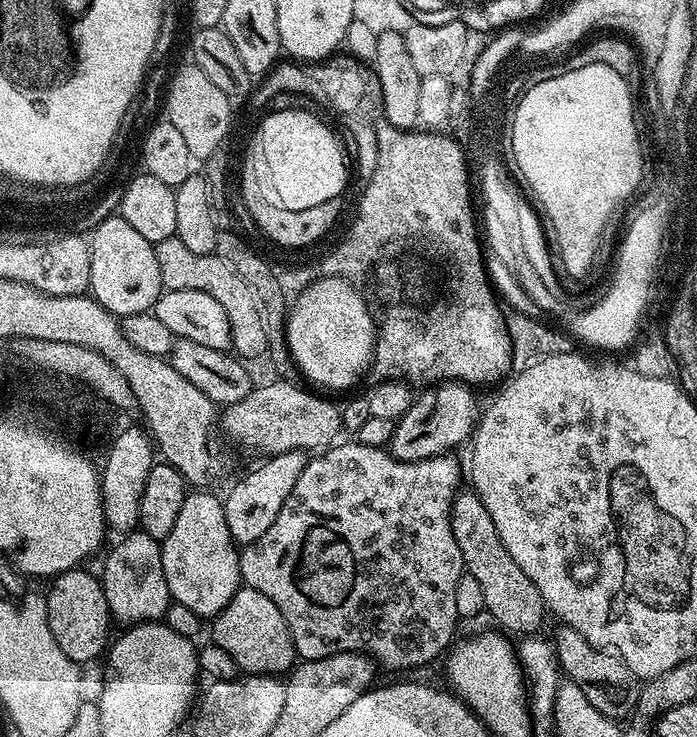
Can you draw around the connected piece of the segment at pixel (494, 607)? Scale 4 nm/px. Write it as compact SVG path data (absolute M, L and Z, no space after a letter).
M461 491L452 502L452 529L454 539L458 542L458 550L462 550L464 571L474 583L480 587L480 596L488 607L488 612L508 632L517 632L517 637L531 637L539 633L544 624L546 609L542 602L542 594L538 594L538 586L526 578L525 572L519 568L518 562L510 558L510 550L502 546L502 538L498 538L498 530L494 530L494 522L486 511L486 506L476 497L475 491Z

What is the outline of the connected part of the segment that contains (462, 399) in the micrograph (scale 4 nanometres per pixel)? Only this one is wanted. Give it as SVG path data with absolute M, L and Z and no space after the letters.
M445 382L432 387L413 399L410 410L400 420L396 421L396 429L392 435L390 451L398 460L425 460L435 456L443 456L451 453L452 448L459 444L467 445L478 423L478 408L476 412L476 400L472 397L473 389L469 385L459 382Z

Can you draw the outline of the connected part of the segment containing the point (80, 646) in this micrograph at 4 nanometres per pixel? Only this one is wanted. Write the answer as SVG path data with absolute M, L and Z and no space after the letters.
M73 570L61 572L51 581L52 589L46 592L48 602L48 625L54 634L54 642L66 654L66 658L75 660L77 664L87 665L87 660L92 660L96 655L103 653L109 647L110 635L108 636L108 624L110 625L110 613L108 611L108 594L103 583L100 584L85 570Z

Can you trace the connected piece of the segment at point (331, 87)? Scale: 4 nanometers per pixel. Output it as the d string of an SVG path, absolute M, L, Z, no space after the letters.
M333 54L327 60L319 62L284 63L277 63L272 71L255 85L250 96L253 106L264 110L270 98L282 91L308 95L317 105L320 103L322 107L329 108L344 123L345 130L356 143L355 175L362 179L370 178L374 174L374 166L378 166L376 122L382 116L382 86L379 85L375 67L347 54Z

